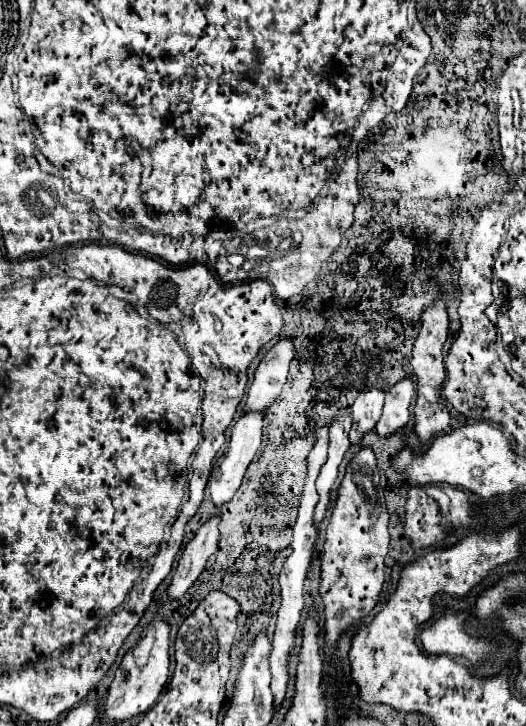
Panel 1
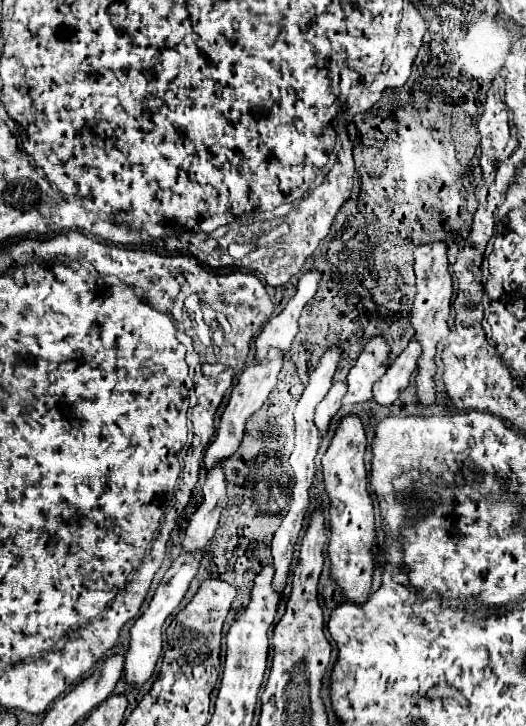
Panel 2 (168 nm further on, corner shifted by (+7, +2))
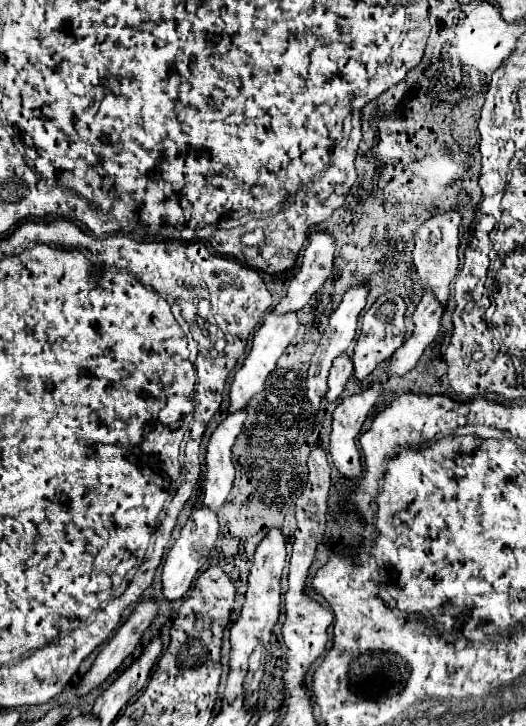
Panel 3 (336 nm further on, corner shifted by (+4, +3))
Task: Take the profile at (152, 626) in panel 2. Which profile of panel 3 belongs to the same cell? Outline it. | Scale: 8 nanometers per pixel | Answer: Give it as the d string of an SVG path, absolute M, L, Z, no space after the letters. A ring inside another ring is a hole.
M200 507L194 509L192 515L188 517L184 529L180 531L178 541L172 545L172 549L166 555L166 565L164 565L164 573L162 573L162 595L168 601L176 601L182 599L184 593L190 589L192 581L196 579L200 567L208 561L210 551L216 543L218 537L218 515L216 511L208 509L208 507Z

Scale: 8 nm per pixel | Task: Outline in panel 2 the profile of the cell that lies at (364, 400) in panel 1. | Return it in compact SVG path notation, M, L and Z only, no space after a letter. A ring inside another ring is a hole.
M373 338L357 358L355 366L351 368L347 376L347 394L343 398L343 404L365 404L373 400L373 384L385 374L387 370L387 356L389 346L383 338Z

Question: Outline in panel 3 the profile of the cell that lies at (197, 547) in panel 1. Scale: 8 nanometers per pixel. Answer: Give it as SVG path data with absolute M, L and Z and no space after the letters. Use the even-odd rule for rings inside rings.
M246 409L228 413L226 419L216 427L210 437L206 453L206 475L204 475L204 505L210 509L222 509L234 481L234 465L230 459L232 445L242 431Z

